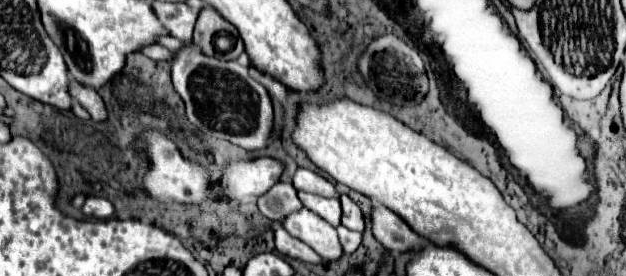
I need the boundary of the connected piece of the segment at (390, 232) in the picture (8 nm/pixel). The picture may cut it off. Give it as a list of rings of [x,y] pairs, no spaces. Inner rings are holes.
[[[373,204],[371,210],[371,230],[377,242],[381,242],[393,254],[405,250],[419,250],[423,246],[423,238],[413,232],[407,222],[381,204]]]

